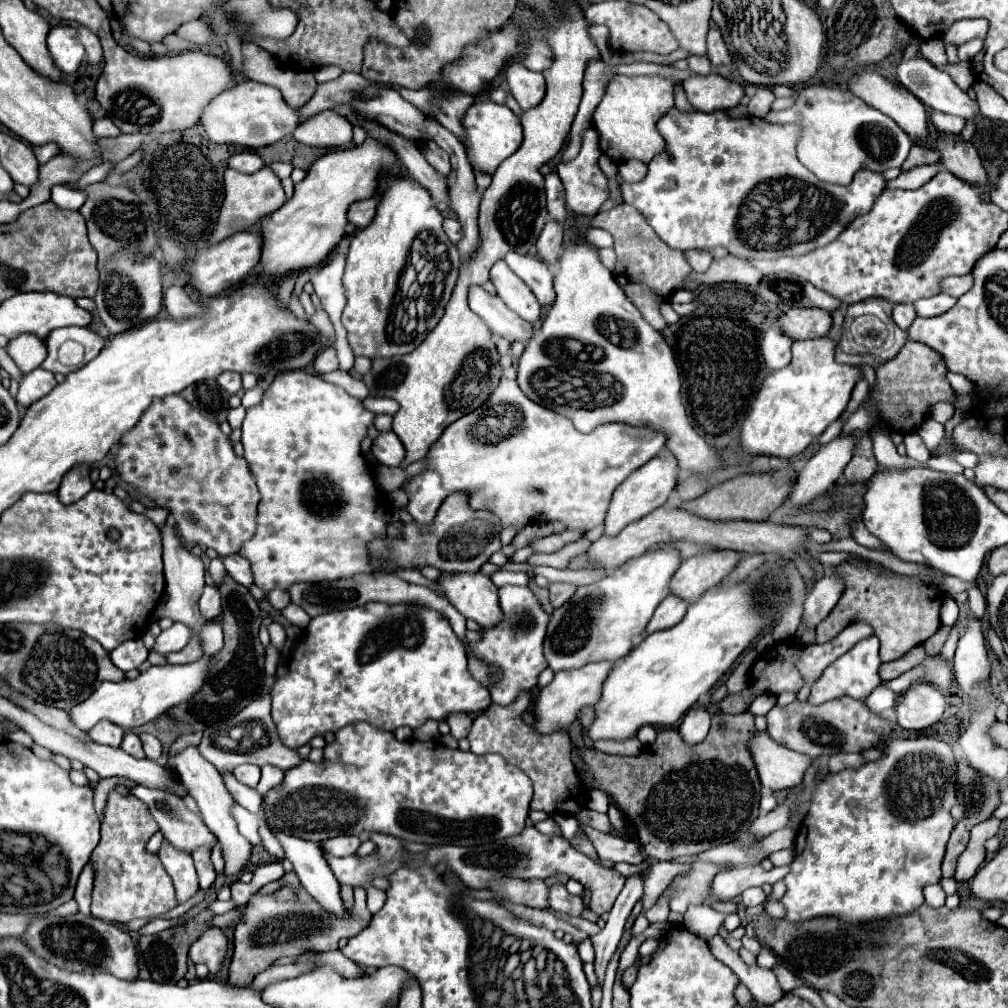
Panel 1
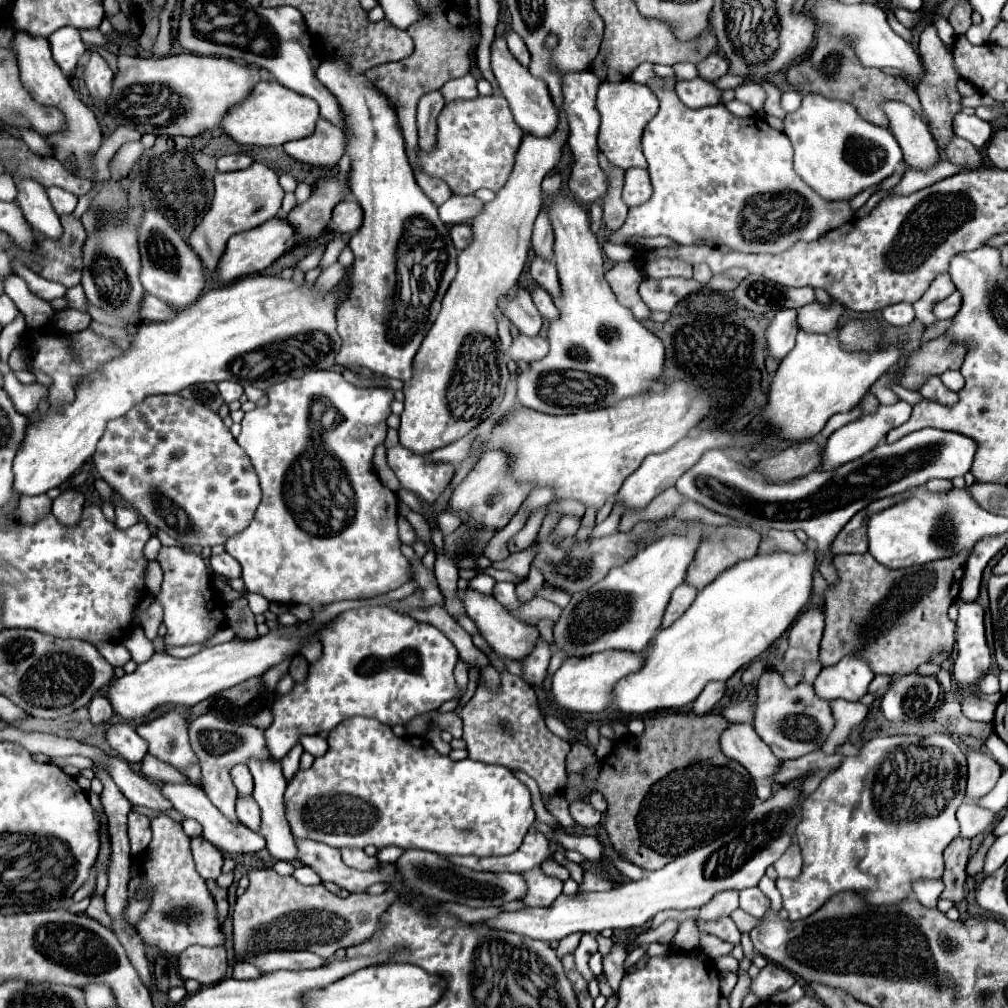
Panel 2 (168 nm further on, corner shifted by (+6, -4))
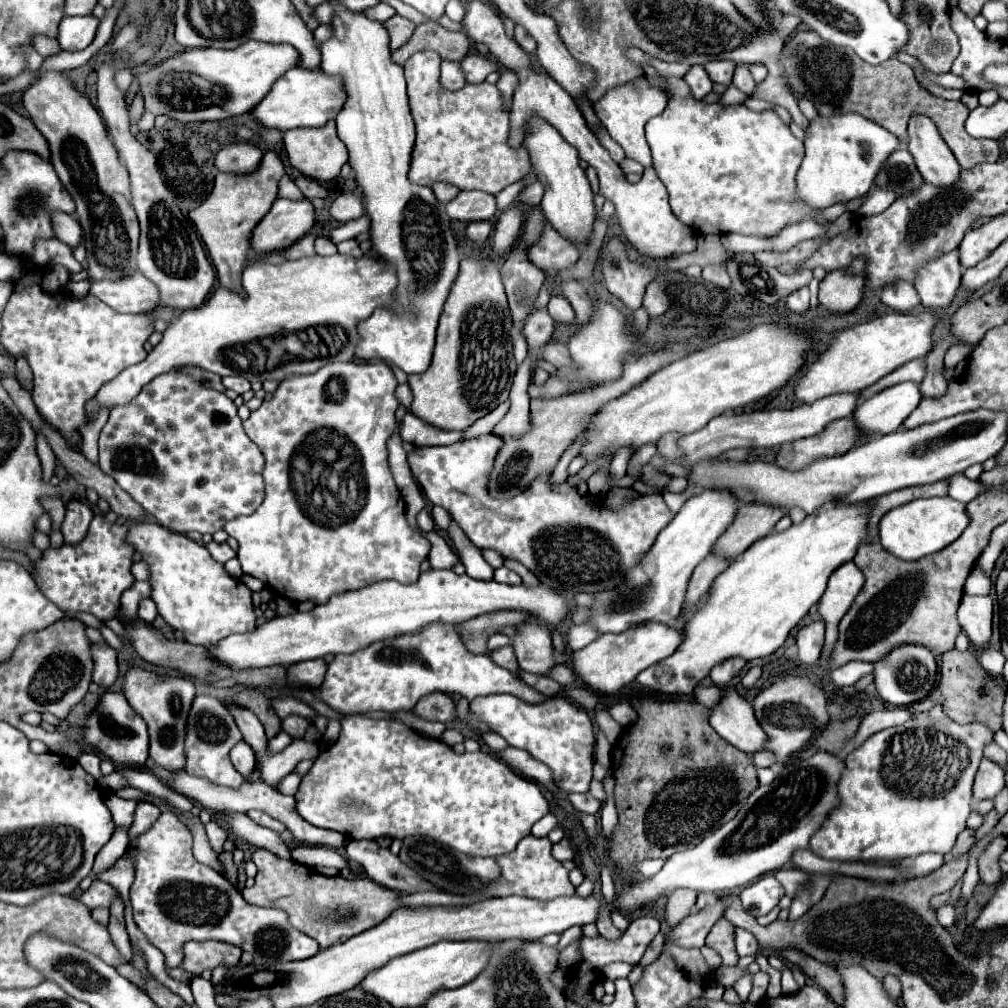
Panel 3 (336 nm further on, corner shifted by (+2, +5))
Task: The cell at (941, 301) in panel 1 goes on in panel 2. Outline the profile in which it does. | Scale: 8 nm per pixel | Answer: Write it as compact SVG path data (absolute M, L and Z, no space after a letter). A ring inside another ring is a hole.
M954 291L948 299L936 303L932 307L932 313L936 315L936 319L952 319L958 309L960 309L960 293Z

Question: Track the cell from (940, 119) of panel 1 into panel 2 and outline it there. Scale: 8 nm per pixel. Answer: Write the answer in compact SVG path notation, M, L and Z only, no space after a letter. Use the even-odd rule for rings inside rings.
M956 113L952 125L954 125L954 135L970 141L974 147L982 147L990 139L990 135L992 135L990 123L982 121L976 115Z

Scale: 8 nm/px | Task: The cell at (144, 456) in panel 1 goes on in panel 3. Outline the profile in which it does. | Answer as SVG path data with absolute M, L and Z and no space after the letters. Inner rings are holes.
M180 370L160 374L130 404L110 410L110 418L100 432L100 468L164 528L180 534L192 530L214 534L232 518L254 512L264 500L264 456L246 436L236 404Z

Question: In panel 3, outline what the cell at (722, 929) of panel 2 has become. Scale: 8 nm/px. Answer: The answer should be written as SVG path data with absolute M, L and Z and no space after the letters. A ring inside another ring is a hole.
M736 928L736 950L740 956L754 956L760 950L760 944L754 934L744 928Z

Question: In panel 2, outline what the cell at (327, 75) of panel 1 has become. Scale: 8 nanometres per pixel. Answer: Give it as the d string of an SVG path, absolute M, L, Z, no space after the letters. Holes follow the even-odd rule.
M344 61L320 63L316 77L338 97L346 115L346 153L352 159L348 185L364 209L364 223L348 241L348 247L354 253L354 265L346 273L346 301L338 307L336 317L338 333L342 337L342 349L338 351L336 363L368 367L374 373L406 381L412 375L412 359L440 313L442 297L456 275L458 253L452 245L448 225L444 225L438 217L436 205L414 181L412 167L406 159L402 131L398 129L396 111L388 105L386 97L382 97L364 75L352 75Z

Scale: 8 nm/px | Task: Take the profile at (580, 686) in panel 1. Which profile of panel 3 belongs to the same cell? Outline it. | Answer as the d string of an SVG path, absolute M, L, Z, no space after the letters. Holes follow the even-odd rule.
M658 622L640 624L640 628L628 628L622 634L604 634L586 648L574 652L574 672L600 694L616 694L620 688L628 686L636 678L636 674L672 656L680 646L680 642L682 642L680 630Z

